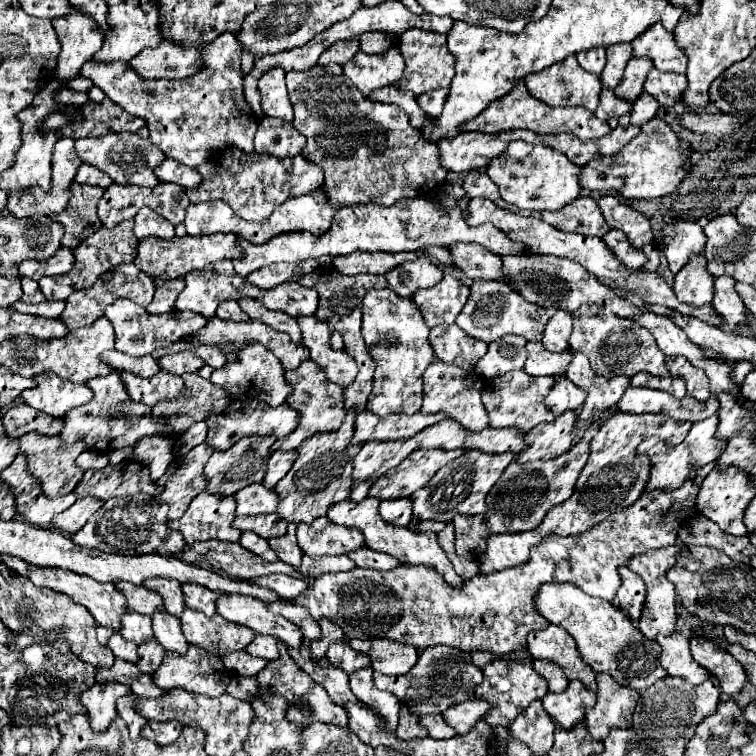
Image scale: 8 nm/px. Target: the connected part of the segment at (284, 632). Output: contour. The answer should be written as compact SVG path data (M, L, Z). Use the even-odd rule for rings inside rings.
M221 594L217 600L217 614L221 614L227 622L251 628L255 634L275 636L277 640L291 648L299 648L301 644L299 628L285 620L283 616L271 614L269 608L257 598Z

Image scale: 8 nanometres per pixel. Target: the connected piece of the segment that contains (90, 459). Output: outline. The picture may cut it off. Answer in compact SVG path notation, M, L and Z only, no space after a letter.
M85 450L85 452L79 454L75 464L81 470L103 470L109 464L109 460L107 460L107 454L103 454L103 452L89 452L89 450Z

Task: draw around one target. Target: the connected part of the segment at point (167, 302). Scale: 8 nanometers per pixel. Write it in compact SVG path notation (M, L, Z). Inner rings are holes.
M179 278L179 280L167 280L167 282L157 284L153 302L147 306L147 312L151 312L151 314L171 312L175 308L175 300L177 300L179 292L183 290L183 286L185 286L183 278Z

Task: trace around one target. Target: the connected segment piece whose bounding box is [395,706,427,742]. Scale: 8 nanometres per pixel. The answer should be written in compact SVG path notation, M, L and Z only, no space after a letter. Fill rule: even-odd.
M403 706L401 712L399 712L399 726L397 726L395 736L397 736L399 740L403 740L403 742L411 742L411 740L417 740L417 738L427 736L425 728L419 726L417 716L411 714L411 712L407 710L407 706Z

